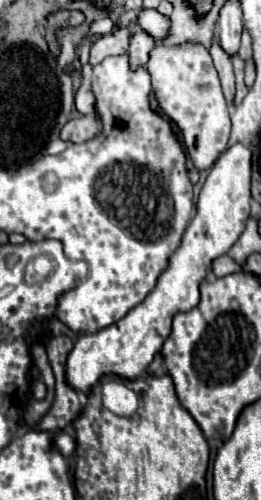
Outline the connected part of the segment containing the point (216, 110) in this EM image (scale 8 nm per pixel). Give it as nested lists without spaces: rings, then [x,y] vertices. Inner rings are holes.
[[[185,42],[163,48],[155,46],[149,54],[147,70],[151,74],[153,92],[159,100],[159,106],[163,114],[177,126],[187,156],[193,160],[195,168],[211,168],[219,154],[227,150],[231,120],[229,106],[223,96],[221,82],[209,50],[199,42]]]

